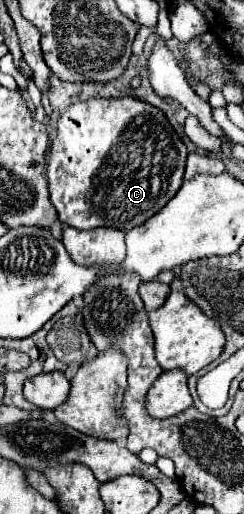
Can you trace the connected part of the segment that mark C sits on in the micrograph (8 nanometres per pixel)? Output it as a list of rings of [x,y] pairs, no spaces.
[[[132,95],[78,101],[70,105],[60,117],[56,139],[48,151],[46,177],[50,201],[64,225],[76,229],[114,227],[130,231],[158,213],[168,203],[168,199],[176,195],[182,185],[186,155],[186,145],[158,107]]]

